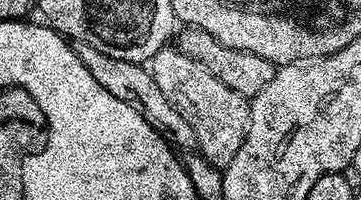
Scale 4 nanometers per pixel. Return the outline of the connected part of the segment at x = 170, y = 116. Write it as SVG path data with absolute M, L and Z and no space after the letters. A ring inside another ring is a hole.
M83 42L77 43L76 49L84 68L88 68L88 72L92 72L92 76L96 76L96 80L104 88L108 88L108 92L112 92L112 96L116 96L116 100L124 100L124 104L142 111L148 124L152 124L152 128L156 128L159 134L165 136L171 143L179 142L182 146L190 147L195 145L196 132L192 132L192 124L188 124L188 120L184 120L184 116L180 116L180 112L174 107L172 100L168 100L168 96L164 96L164 92L160 92L156 80L152 80L150 71L145 65L128 60L116 60L112 56L100 52L100 48L92 48Z

